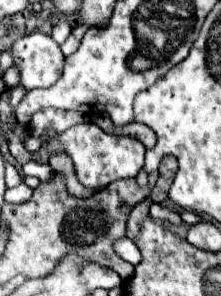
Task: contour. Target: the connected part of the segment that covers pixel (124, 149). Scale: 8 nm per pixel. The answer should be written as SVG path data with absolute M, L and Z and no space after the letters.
M87 123L79 127L71 127L55 137L43 135L43 145L31 153L31 159L35 163L49 163L53 155L65 153L73 161L73 169L81 185L87 189L103 189L113 181L127 179L127 177L137 177L139 169L143 167L145 161L145 145L129 135L109 135L101 127Z

